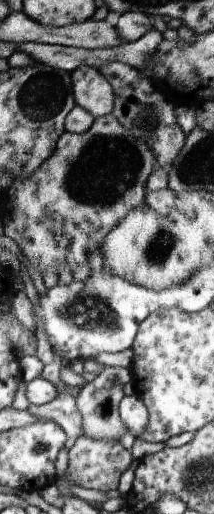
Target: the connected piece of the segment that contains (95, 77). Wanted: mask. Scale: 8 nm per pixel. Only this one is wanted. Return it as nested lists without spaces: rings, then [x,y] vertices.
[[[80,65],[71,72],[75,102],[95,118],[110,114],[114,108],[114,87],[95,67]]]

